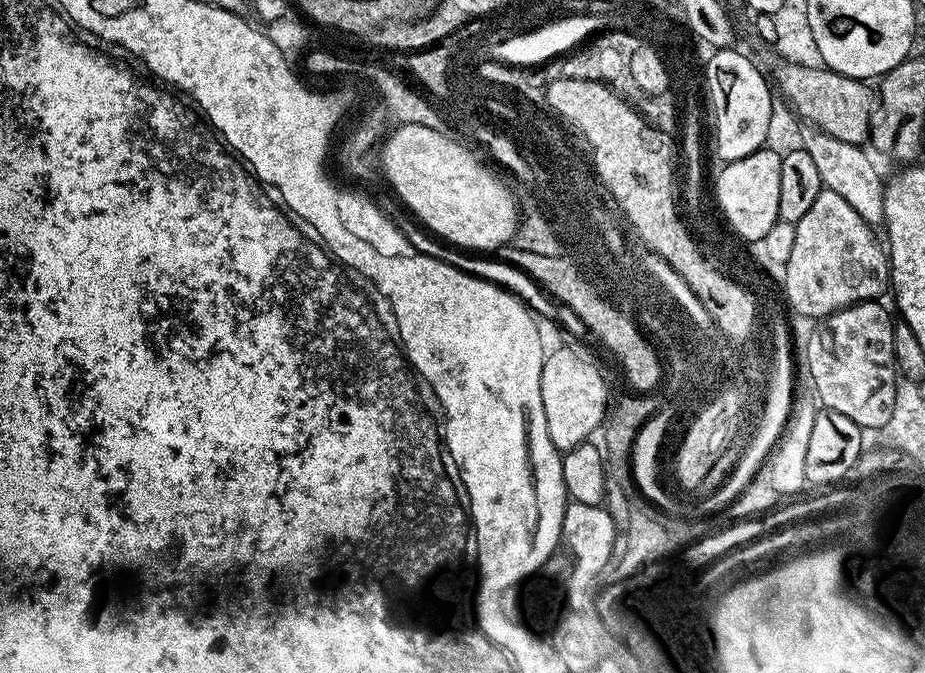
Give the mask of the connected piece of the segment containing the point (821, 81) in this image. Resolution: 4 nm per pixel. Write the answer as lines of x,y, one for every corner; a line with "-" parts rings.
756,42
750,50
752,64
762,75
771,78
777,93
799,119
834,139
859,146
867,145
868,131
871,128
873,131
874,113
878,108
878,96
871,83
855,80
853,76
844,76
832,69
814,70
784,60
777,61
771,54
771,47
763,42

